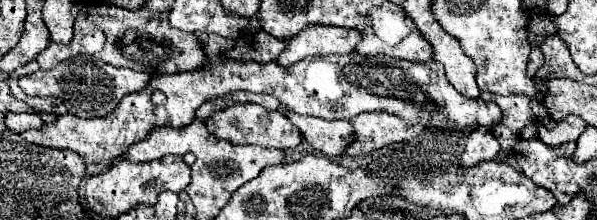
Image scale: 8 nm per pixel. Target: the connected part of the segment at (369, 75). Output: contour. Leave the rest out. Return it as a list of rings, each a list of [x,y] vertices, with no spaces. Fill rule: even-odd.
[[[197,32],[195,36],[203,44],[205,52],[205,64],[201,68],[165,76],[155,74],[143,90],[127,94],[111,114],[89,120],[65,114],[51,124],[43,124],[41,130],[21,132],[23,140],[49,148],[73,150],[85,162],[111,162],[123,156],[123,152],[135,144],[135,140],[143,140],[151,128],[181,128],[191,124],[195,120],[195,110],[203,102],[237,90],[271,94],[297,114],[319,116],[325,120],[351,120],[363,112],[383,110],[399,116],[407,124],[421,124],[425,128],[465,130],[469,126],[485,126],[493,130],[503,116],[495,102],[487,104],[481,98],[473,100],[461,96],[449,84],[437,60],[409,62],[387,56],[359,56],[357,52],[351,52],[349,56],[311,56],[297,64],[281,66],[277,62],[233,60],[225,56],[225,50],[235,46],[233,40],[207,32]]]

